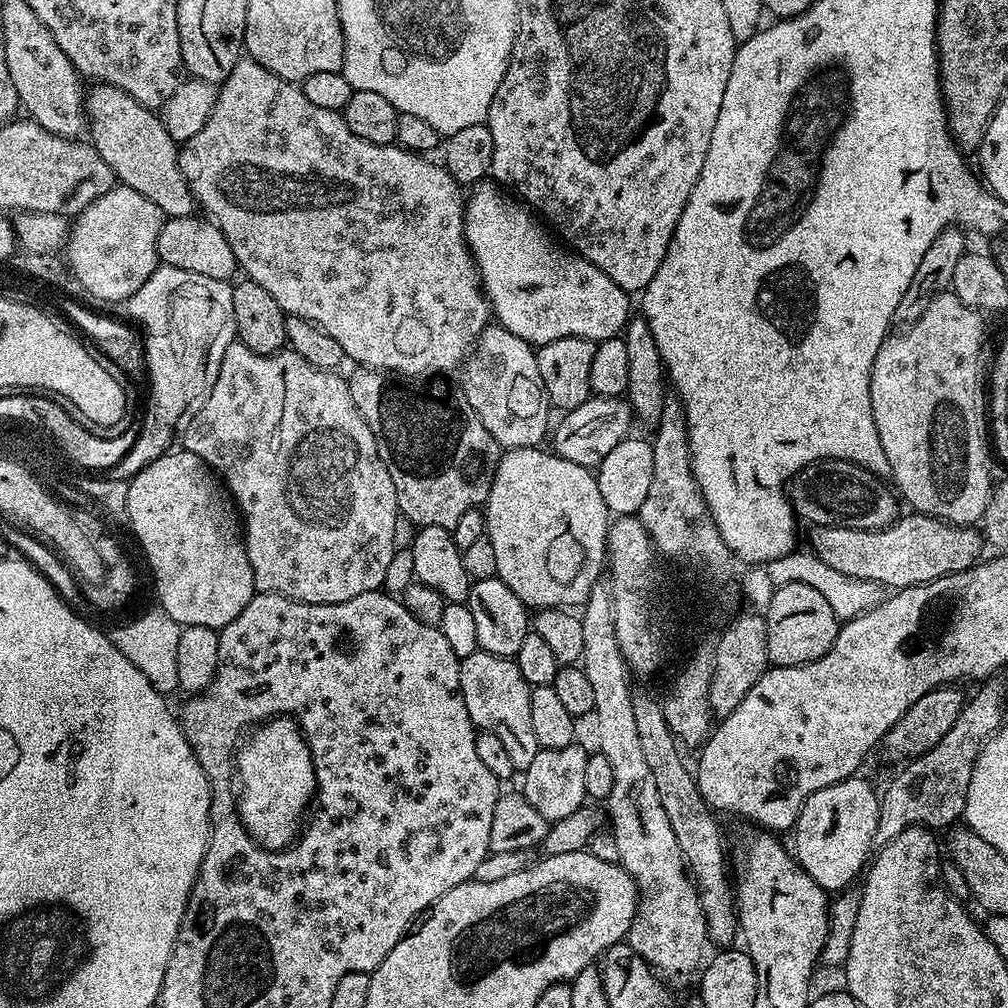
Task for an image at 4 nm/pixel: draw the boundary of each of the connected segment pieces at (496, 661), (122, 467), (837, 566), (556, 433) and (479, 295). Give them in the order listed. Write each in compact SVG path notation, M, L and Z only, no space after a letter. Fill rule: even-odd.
M479 650L461 659L460 693L473 725L481 732L495 734L502 741L507 757L517 770L528 768L541 746L538 738L534 738L534 726L530 723L532 688L526 678L522 678L522 670L518 670L515 659Z
M159 265L126 302L126 308L142 324L142 340L147 349L157 344L157 338L172 334L172 344L168 340L162 344L166 350L172 346L170 355L147 353L146 378L148 376L150 382L150 394L144 422L139 425L138 436L128 453L110 469L112 478L129 481L171 447L168 439L160 438L160 433L175 431L173 421L181 412L191 416L210 398L210 390L214 390L214 382L218 382L222 358L236 340L236 327L232 284L178 267Z
M901 515L895 524L872 530L815 525L808 536L812 543L809 544L810 551L822 558L826 566L834 566L834 570L842 574L870 580L877 586L888 587L888 590L925 584L934 578L966 570L981 559L982 536L975 527L946 524L933 516L908 515L912 516Z
M589 395L582 406L563 413L559 418L560 425L557 428L555 425L550 432L551 451L589 470L595 469L614 446L630 436L631 428L634 428L632 407L627 399L618 396Z
M241 58L234 66L234 70L227 78L224 79L223 84L219 85L216 101L214 102L214 110L210 114L210 118L202 130L198 130L198 134L194 134L194 138L183 141L182 147L179 149L180 153L180 169L186 170L186 175L190 176L194 180L194 191L198 194L192 194L192 199L197 205L205 208L207 215L217 224L222 230L222 234L226 234L226 238L230 242L230 250L234 250L234 258L236 259L239 271L243 273L247 279L258 282L258 286L262 286L262 290L266 290L270 294L270 298L274 298L274 302L278 302L278 306L288 316L297 316L303 320L308 320L311 324L317 324L322 330L326 330L326 334L330 334L330 338L334 338L334 342L338 342L338 346L342 346L345 357L349 361L357 360L357 365L365 368L375 368L377 370L383 370L386 372L394 372L402 376L409 378L420 378L425 374L444 374L440 372L452 372L461 367L467 361L475 343L476 339L482 334L482 330L487 328L490 323L490 305L488 297L484 295L483 287L480 283L480 273L476 271L476 264L472 261L472 251L468 248L468 243L464 240L464 205L466 203L465 193L462 191L462 185L456 181L456 179L449 174L439 163L436 164L424 154L417 154L411 152L408 148L402 148L399 144L375 144L374 142L366 142L366 138L358 138L358 134L354 134L354 130L350 130L350 126L346 126L343 115L340 112L334 110L322 110L322 106L314 106L314 102L310 102L310 98L306 98L303 87L299 83L291 80L283 80L278 78L278 74L274 74L270 70L266 70L258 62L254 62L250 58ZM236 164L252 164L252 166L260 166L266 168L266 172L254 172L254 174L248 174L242 170L242 198L244 202L224 202L224 198L220 198L220 192L216 192L216 172L220 172L220 168L230 168L230 166L236 166Z

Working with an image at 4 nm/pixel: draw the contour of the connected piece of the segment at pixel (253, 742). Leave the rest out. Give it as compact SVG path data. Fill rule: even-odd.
M281 714L253 727L234 753L234 776L238 781L238 788L240 784L240 792L236 796L236 810L245 830L261 848L268 851L287 848L293 843L299 829L298 822L300 818L303 819L316 790L314 762L299 723Z

